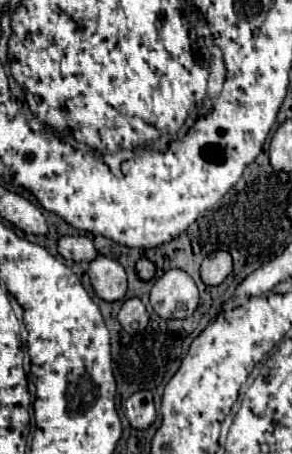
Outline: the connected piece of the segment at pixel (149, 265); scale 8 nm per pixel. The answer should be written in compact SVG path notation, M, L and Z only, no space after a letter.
M143 256L143 258L137 262L137 274L139 274L141 280L153 278L153 274L155 274L155 264L153 264L149 258Z

